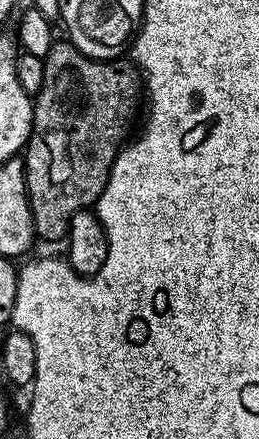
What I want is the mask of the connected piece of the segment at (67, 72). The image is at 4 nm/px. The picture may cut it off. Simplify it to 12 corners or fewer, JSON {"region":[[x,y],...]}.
{"region":[[44,58],[24,151],[34,232],[107,189],[143,101],[133,65]]}

